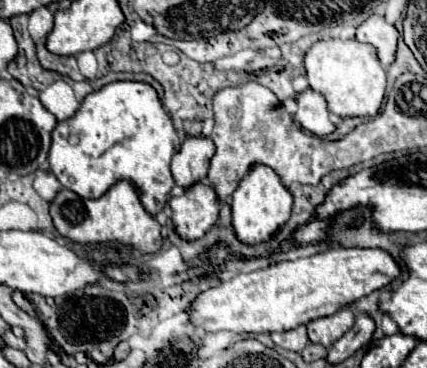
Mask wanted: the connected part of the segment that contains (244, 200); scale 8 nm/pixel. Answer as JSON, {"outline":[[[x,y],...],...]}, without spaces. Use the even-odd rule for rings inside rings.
{"outline":[[[255,167],[243,181],[241,185],[237,187],[237,191],[233,193],[233,199],[231,199],[231,225],[233,225],[233,231],[237,235],[237,239],[245,245],[257,245],[257,243],[263,243],[263,241],[269,241],[289,219],[291,215],[291,205],[293,205],[293,197],[289,193],[287,187],[281,185],[279,177],[269,169],[269,167]]]}

